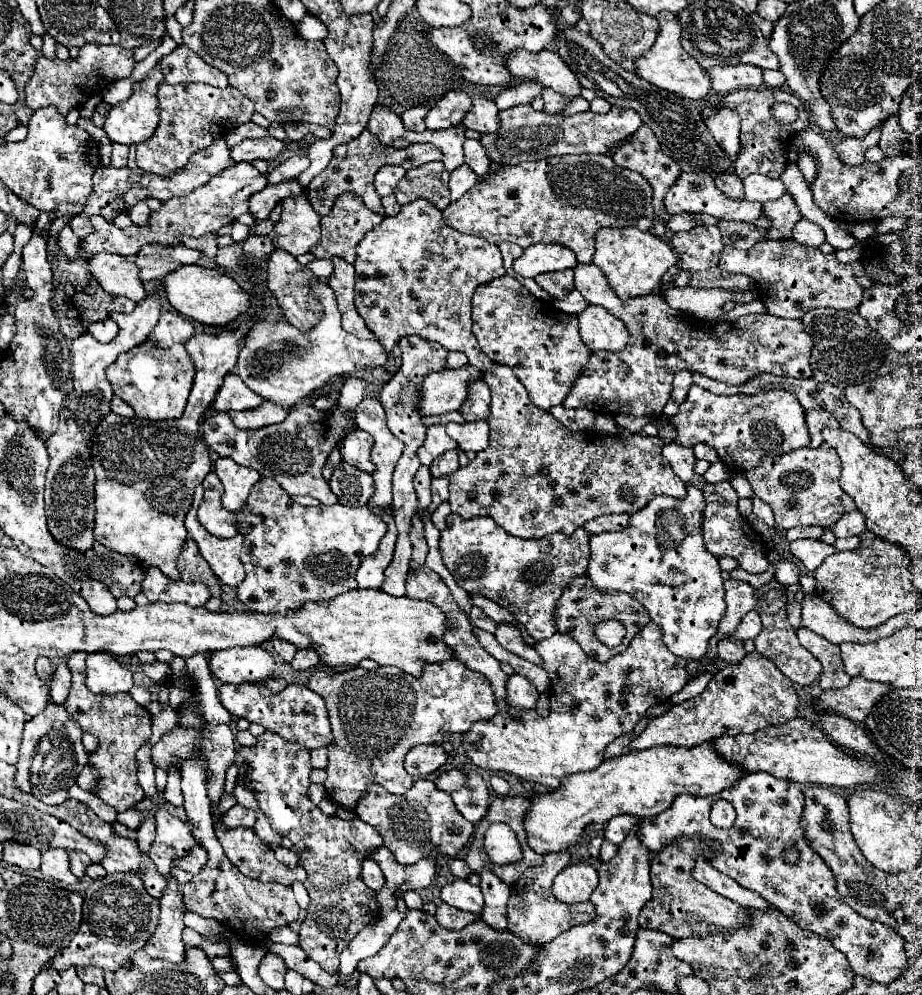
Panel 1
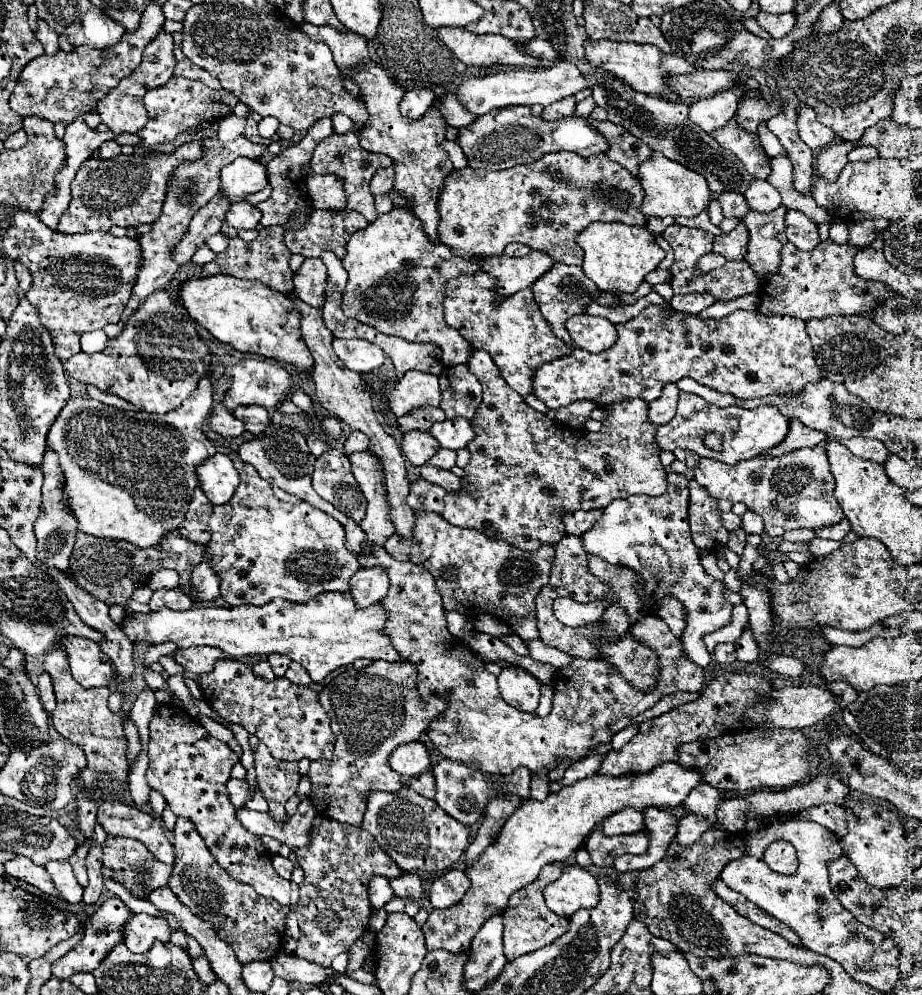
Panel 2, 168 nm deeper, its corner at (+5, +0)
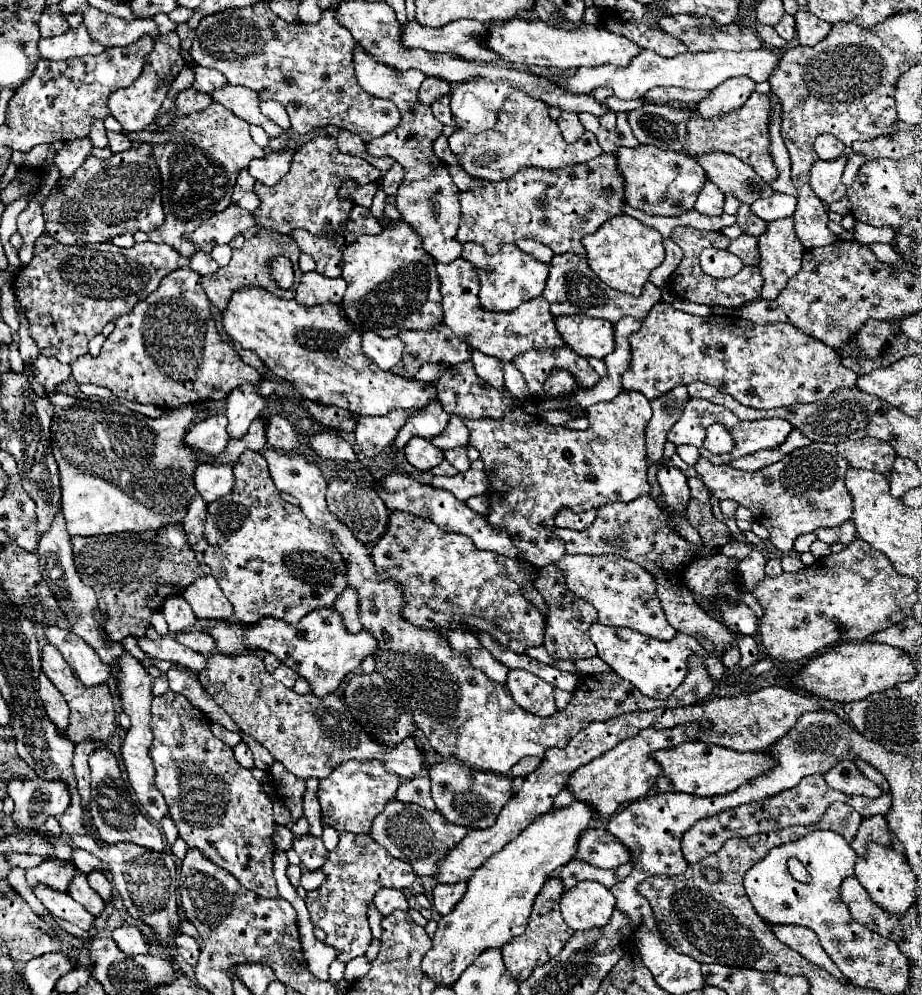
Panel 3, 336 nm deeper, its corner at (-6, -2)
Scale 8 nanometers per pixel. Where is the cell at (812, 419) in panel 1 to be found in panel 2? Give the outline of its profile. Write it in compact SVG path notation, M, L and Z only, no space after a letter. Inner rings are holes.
M791 419L789 435L785 437L785 441L779 443L777 447L765 451L765 453L769 453L769 455L785 455L785 453L795 451L795 449L815 447L815 445L823 443L825 439L827 439L827 435L823 431L813 431L811 427L805 427L799 419Z

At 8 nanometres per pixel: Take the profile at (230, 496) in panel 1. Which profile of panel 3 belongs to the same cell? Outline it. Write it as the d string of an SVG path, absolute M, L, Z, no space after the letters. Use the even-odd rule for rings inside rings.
M200 463L194 473L194 481L196 481L196 491L204 497L206 503L216 501L232 491L232 485L234 485L232 467Z

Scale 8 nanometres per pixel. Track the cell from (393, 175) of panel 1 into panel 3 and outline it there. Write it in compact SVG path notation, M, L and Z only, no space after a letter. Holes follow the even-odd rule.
M394 163L390 167L390 171L382 175L382 189L384 189L384 193L386 195L396 195L402 179L404 179L404 169L402 169L402 165Z

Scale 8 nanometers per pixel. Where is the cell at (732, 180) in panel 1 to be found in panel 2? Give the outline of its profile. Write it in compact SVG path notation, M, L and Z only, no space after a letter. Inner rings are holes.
M723 191L721 195L717 195L717 201L721 203L725 217L745 217L749 211L749 205L745 203L743 193Z

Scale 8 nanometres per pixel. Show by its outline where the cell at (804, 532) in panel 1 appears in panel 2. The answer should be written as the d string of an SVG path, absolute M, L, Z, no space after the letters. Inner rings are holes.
M797 529L797 531L785 531L785 541L811 541L815 539L815 531L811 529Z

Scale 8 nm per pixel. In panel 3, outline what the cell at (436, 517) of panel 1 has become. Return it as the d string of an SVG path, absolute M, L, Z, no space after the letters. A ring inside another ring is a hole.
M468 469L464 473L454 475L454 477L448 477L448 475L434 477L432 479L432 485L450 491L460 501L466 501L470 497L476 497L476 495L484 495L486 493L486 489L488 489L488 477L486 477L484 471Z

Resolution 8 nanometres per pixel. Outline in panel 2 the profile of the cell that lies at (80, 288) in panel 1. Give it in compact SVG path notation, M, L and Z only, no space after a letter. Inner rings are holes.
M11 207L3 211L5 219L11 221L1 235L3 251L31 271L33 285L27 291L27 299L53 335L57 357L69 359L79 353L79 339L85 331L103 329L107 323L119 321L143 263L139 261L141 247L129 237L113 237L111 233L65 235L45 227L29 211L13 211Z

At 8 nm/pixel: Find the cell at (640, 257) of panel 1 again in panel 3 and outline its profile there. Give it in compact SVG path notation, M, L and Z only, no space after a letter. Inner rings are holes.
M616 215L614 219L608 219L604 225L600 225L596 233L584 235L582 245L586 249L588 267L608 287L616 291L624 291L628 295L636 295L636 297L642 293L650 271L664 261L662 235L656 229L646 227L628 215Z

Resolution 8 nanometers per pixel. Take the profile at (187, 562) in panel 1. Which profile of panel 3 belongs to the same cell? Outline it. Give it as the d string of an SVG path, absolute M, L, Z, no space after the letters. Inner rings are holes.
M180 523L144 533L72 537L72 553L82 583L94 589L98 609L108 617L104 629L112 641L122 641L128 635L144 635L152 613L160 611L162 603L174 591L180 595L192 585L192 581L210 573L208 565L204 565L202 553L188 547ZM138 625L142 629L138 629Z

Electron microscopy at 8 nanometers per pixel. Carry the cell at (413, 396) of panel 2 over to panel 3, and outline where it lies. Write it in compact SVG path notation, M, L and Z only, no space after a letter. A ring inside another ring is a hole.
M240 289L232 295L224 317L224 331L244 349L258 353L264 365L280 379L294 383L300 397L324 407L340 407L360 415L386 415L392 409L422 409L436 399L430 383L410 381L382 371L360 353L360 331L352 329L340 305L324 303L302 307L296 299L280 299L266 289Z

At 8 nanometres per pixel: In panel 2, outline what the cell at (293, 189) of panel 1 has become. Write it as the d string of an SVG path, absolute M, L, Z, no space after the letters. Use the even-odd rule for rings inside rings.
M239 201L229 207L225 221L235 229L257 229L261 221L261 211L249 201Z

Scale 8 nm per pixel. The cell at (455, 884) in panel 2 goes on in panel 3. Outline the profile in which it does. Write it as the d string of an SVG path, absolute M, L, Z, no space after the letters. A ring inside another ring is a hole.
M456 883L456 885L436 885L432 889L432 899L434 899L434 909L440 915L448 915L456 903L464 897L466 893L466 883Z

